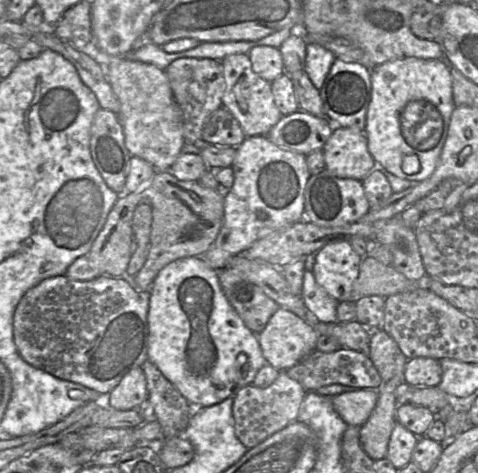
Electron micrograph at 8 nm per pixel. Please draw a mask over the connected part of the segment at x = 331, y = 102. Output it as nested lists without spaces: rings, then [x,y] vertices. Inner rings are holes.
[[[336,58],[326,76],[320,95],[324,114],[334,126],[364,131],[366,114],[371,98],[371,68],[360,62],[345,62]]]

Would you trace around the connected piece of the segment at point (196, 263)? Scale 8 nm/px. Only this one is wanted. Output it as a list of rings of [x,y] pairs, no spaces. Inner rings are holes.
[[[202,257],[181,258],[166,265],[150,288],[148,360],[195,408],[209,407],[233,397],[242,387],[251,385],[258,371],[267,365],[256,334],[244,327],[227,300],[218,272]]]

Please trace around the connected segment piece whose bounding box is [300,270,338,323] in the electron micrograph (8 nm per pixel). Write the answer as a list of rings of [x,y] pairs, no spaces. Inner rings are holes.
[[[305,270],[300,294],[307,309],[322,323],[338,322],[336,306],[338,301],[320,287],[312,272]]]

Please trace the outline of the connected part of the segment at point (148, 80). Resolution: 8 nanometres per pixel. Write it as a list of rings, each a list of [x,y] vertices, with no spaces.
[[[98,55],[105,75],[120,102],[118,119],[124,132],[124,143],[131,154],[150,163],[156,171],[168,170],[184,145],[182,112],[169,80],[154,64],[133,61],[123,56]]]

